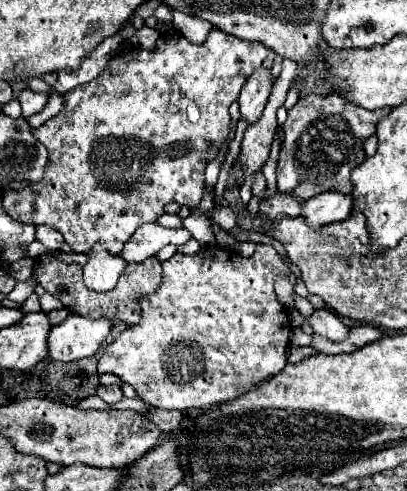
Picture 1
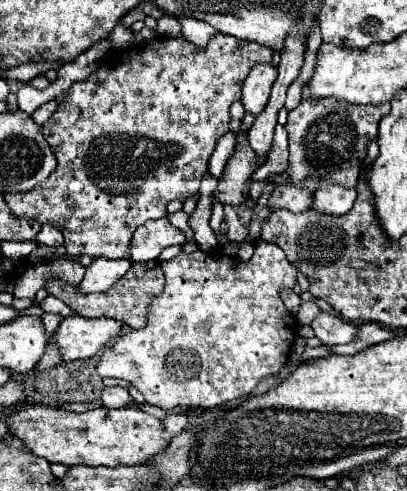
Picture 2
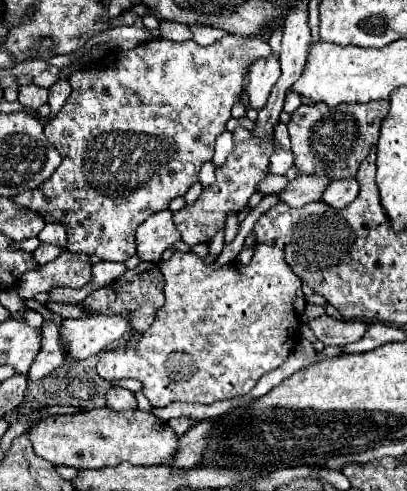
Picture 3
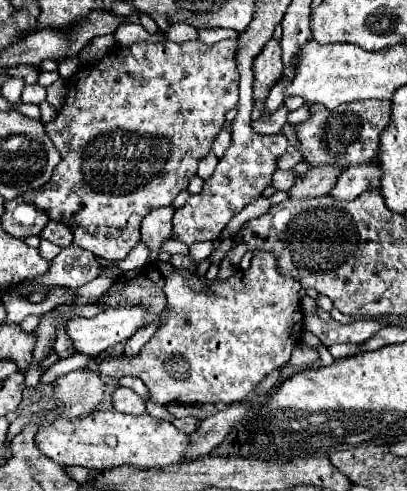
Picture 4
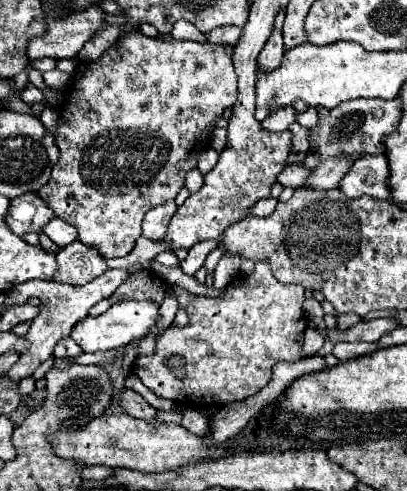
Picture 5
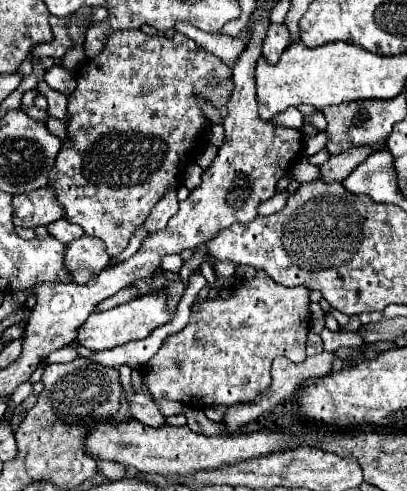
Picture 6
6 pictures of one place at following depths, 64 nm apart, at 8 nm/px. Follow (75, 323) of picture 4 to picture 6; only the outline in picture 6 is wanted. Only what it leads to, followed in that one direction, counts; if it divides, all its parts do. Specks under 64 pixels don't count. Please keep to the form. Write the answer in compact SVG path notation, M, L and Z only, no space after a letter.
M160 290L156 294L146 294L140 298L134 298L126 304L114 306L106 312L94 312L92 316L88 316L88 320L78 328L78 336L76 342L84 348L90 350L108 350L108 348L116 348L122 346L126 342L132 340L142 340L146 338L154 328L166 324L172 320L170 310L166 308L166 290Z

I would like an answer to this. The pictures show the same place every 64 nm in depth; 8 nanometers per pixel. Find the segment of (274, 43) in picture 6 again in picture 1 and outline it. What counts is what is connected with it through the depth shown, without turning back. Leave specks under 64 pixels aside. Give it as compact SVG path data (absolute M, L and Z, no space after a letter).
M264 70L254 72L248 78L248 82L244 84L240 98L238 98L238 104L240 104L242 120L248 126L260 120L262 110L266 106L266 100L270 96L270 90L272 90L272 76L270 76L270 72L264 72Z

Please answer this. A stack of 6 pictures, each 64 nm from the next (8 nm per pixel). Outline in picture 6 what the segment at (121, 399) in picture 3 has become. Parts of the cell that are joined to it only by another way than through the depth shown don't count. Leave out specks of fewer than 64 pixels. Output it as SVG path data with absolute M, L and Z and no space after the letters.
M148 390L144 394L132 394L128 398L128 406L130 406L132 418L136 418L138 422L142 422L146 426L164 426L166 424L158 406L152 402Z

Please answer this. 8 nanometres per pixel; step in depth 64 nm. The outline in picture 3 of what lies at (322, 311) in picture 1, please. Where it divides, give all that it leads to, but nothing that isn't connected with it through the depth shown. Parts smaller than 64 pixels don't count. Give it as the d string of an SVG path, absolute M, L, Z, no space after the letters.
M320 316L320 318L314 318L308 322L308 326L312 328L312 332L316 334L316 338L320 342L324 342L326 346L344 346L344 344L350 344L350 342L356 342L364 336L366 332L366 322L360 322L360 320L336 320L336 318L330 318L330 316Z

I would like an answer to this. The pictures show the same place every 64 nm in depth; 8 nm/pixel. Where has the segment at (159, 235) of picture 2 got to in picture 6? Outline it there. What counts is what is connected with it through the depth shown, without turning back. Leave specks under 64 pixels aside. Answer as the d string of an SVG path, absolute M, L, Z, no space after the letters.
M168 192L168 196L164 196L164 200L160 200L152 212L148 214L146 222L144 222L144 228L148 230L148 234L156 232L156 230L162 230L168 220L178 212L178 200L176 200L176 192Z

